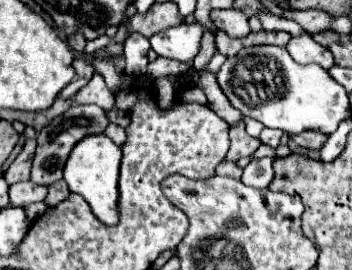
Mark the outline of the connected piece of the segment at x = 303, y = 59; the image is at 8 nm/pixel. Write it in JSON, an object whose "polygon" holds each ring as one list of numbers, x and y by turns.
{"polygon":[[302,34,298,38,290,38,290,42,286,44,286,50,290,52,290,56,298,62,298,64,320,64,324,70,328,70,334,64,332,54,320,46,318,42,312,40,310,34]]}

